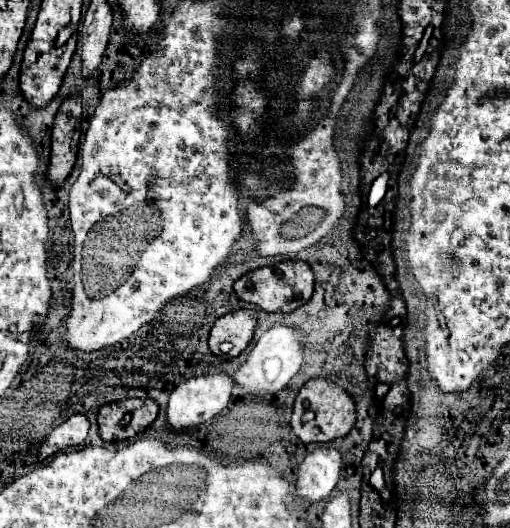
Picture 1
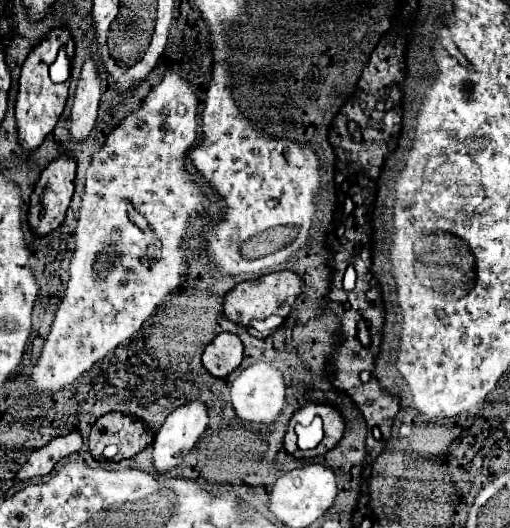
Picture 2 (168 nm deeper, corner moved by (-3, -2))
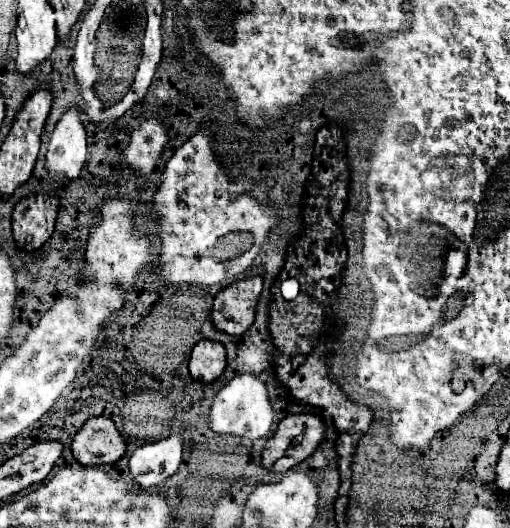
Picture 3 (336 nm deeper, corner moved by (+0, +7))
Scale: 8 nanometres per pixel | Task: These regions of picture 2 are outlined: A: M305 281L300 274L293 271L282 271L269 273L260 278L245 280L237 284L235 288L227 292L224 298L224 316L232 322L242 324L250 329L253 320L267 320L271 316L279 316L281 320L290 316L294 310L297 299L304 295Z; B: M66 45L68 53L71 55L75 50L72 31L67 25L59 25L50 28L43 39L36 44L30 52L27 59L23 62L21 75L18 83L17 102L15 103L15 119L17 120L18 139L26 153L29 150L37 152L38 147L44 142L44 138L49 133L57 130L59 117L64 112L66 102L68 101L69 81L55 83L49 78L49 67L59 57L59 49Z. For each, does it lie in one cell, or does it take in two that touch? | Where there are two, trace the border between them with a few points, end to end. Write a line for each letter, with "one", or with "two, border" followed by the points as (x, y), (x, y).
A: one
B: one

